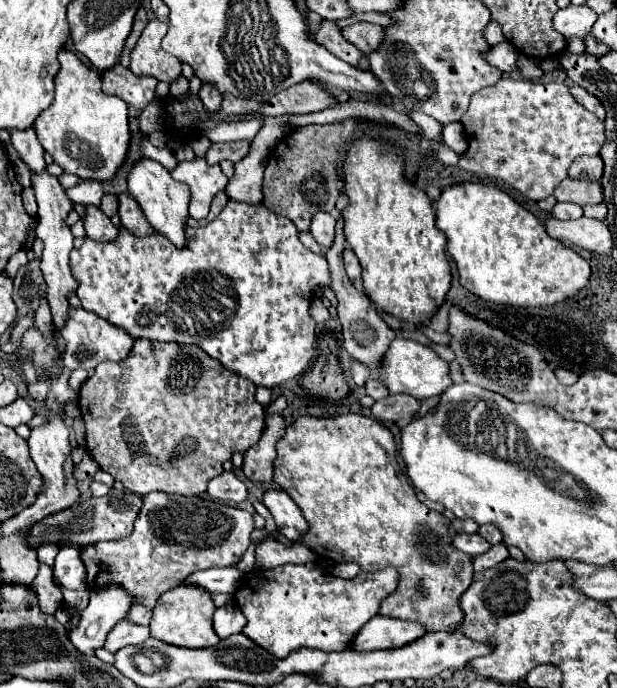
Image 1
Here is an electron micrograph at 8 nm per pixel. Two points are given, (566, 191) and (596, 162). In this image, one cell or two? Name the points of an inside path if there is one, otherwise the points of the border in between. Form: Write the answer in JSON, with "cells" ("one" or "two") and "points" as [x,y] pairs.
{"cells":"two","points":[[569,176],[573,178],[580,178],[582,175],[587,175],[591,180],[600,180]]}

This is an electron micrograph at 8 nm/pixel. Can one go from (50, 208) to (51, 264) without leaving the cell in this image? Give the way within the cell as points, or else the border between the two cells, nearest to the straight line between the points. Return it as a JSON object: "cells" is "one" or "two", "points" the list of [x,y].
{"cells":"one","points":[[51,236]]}

